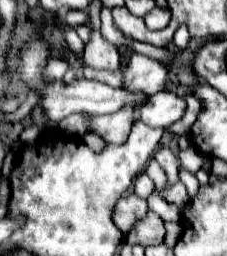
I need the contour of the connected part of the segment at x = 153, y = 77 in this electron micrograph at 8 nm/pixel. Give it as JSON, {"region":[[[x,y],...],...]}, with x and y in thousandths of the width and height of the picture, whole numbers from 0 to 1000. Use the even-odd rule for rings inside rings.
{"region":[[[581,207],[546,277],[546,348],[617,355],[643,379],[722,348],[740,262],[626,207]]]}

